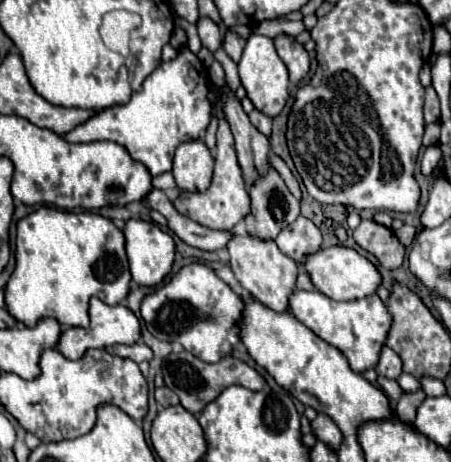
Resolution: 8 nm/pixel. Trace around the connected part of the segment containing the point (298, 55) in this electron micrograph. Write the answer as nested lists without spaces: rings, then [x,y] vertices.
[[[286,33],[274,37],[274,45],[276,45],[280,59],[286,63],[286,67],[290,71],[290,83],[294,83],[294,85],[300,83],[310,71],[310,57],[308,57],[308,51],[304,49],[304,45],[300,45],[296,41],[296,37],[286,35]]]

